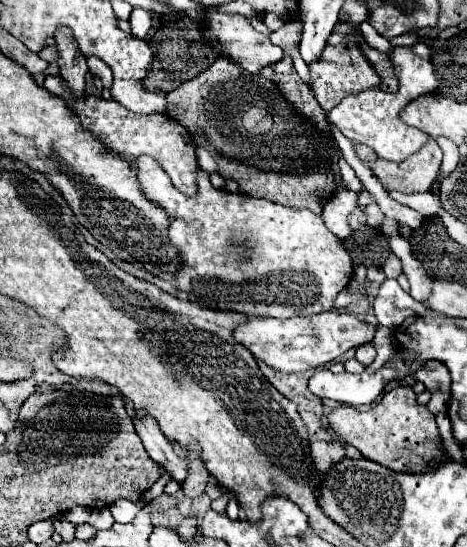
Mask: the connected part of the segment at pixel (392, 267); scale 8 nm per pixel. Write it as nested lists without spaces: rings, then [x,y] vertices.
[[[391,255],[391,257],[385,261],[383,271],[385,271],[387,279],[397,279],[397,277],[401,275],[401,261],[399,261],[395,255]]]

